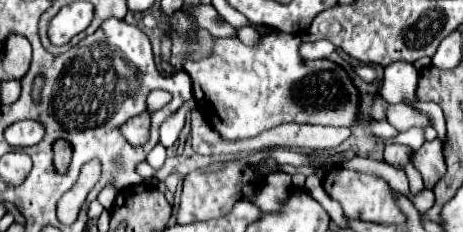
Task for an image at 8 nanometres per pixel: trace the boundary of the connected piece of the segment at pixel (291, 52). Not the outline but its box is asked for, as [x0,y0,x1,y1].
[185,31,357,139]

